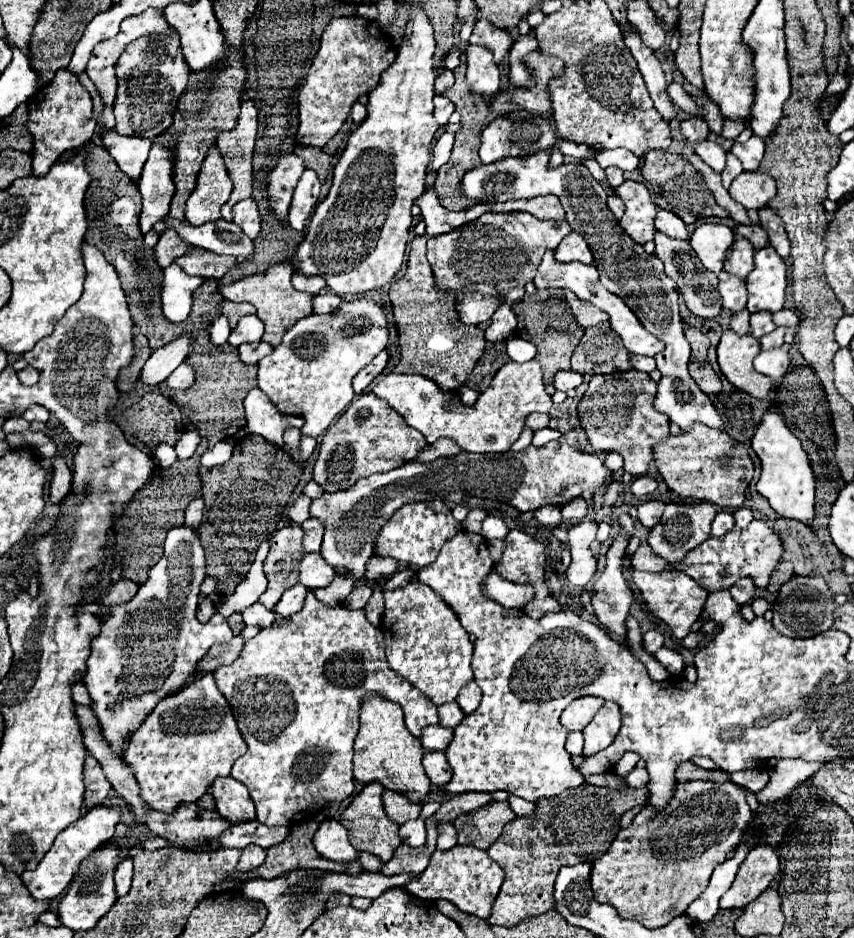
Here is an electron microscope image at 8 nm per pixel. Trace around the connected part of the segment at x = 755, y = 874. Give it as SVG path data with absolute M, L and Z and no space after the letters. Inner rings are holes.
M757 845L737 871L737 877L729 891L721 897L721 909L743 909L757 895L761 895L775 875L779 873L777 851L771 845Z

